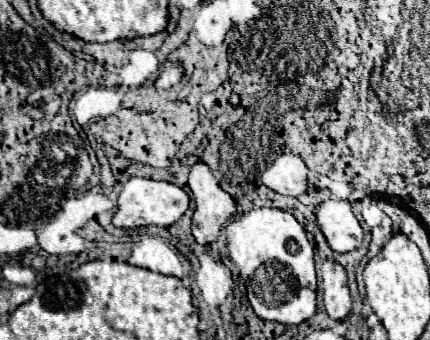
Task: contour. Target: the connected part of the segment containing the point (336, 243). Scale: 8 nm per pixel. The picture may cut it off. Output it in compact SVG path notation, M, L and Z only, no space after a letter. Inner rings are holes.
M326 200L316 212L318 224L334 252L350 252L362 244L364 230L346 200Z

